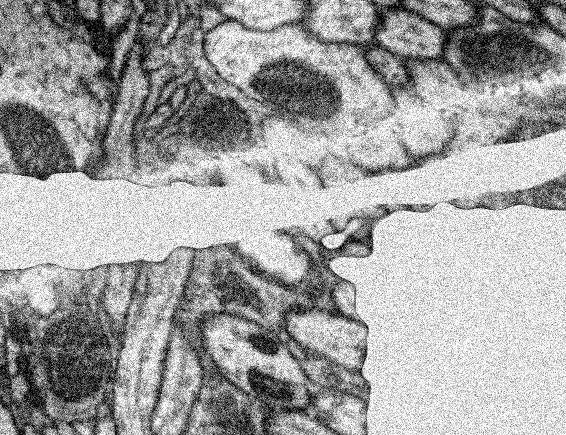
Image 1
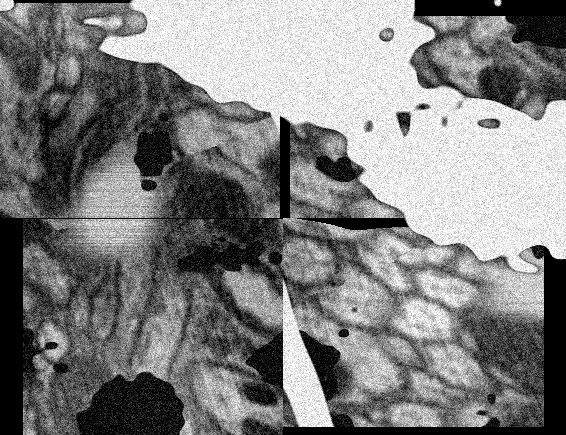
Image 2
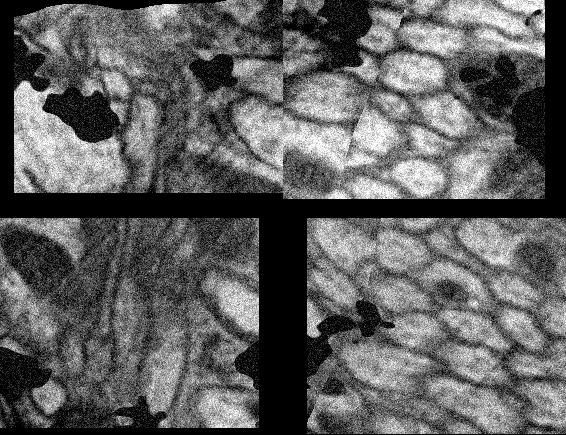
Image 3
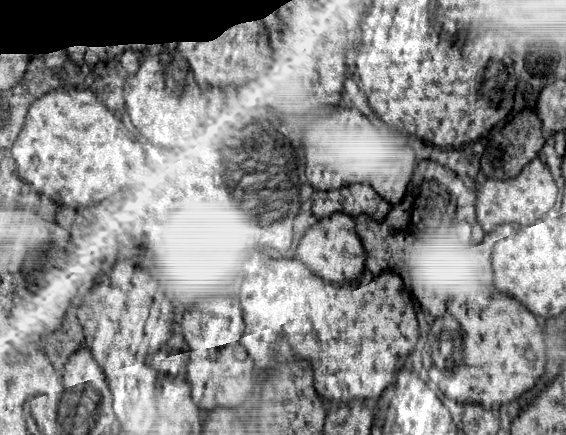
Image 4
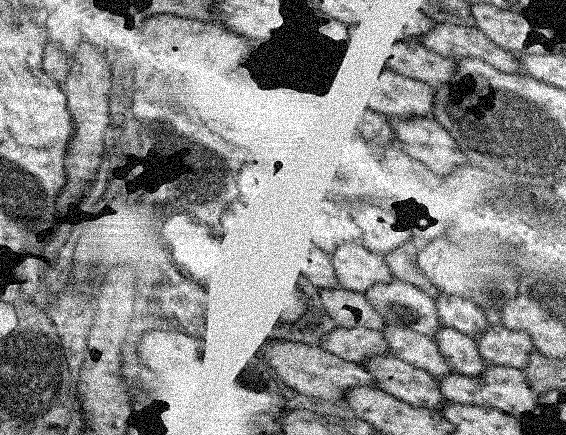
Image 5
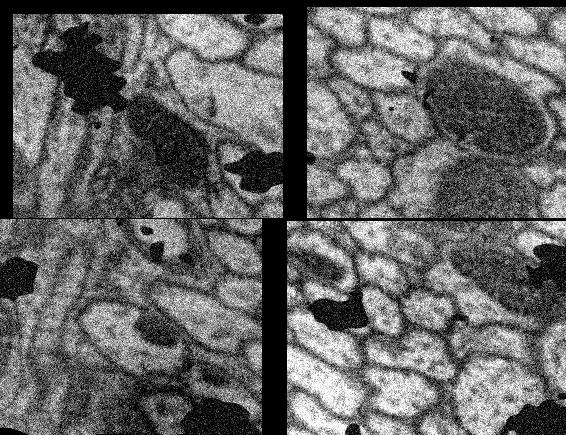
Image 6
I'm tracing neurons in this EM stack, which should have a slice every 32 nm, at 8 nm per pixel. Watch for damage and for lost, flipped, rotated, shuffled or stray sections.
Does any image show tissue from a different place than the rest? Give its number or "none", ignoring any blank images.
4

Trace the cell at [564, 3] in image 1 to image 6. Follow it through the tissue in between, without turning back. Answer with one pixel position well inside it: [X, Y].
[498, 13]

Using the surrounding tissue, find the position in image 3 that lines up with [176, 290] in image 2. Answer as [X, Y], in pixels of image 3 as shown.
[174, 321]

